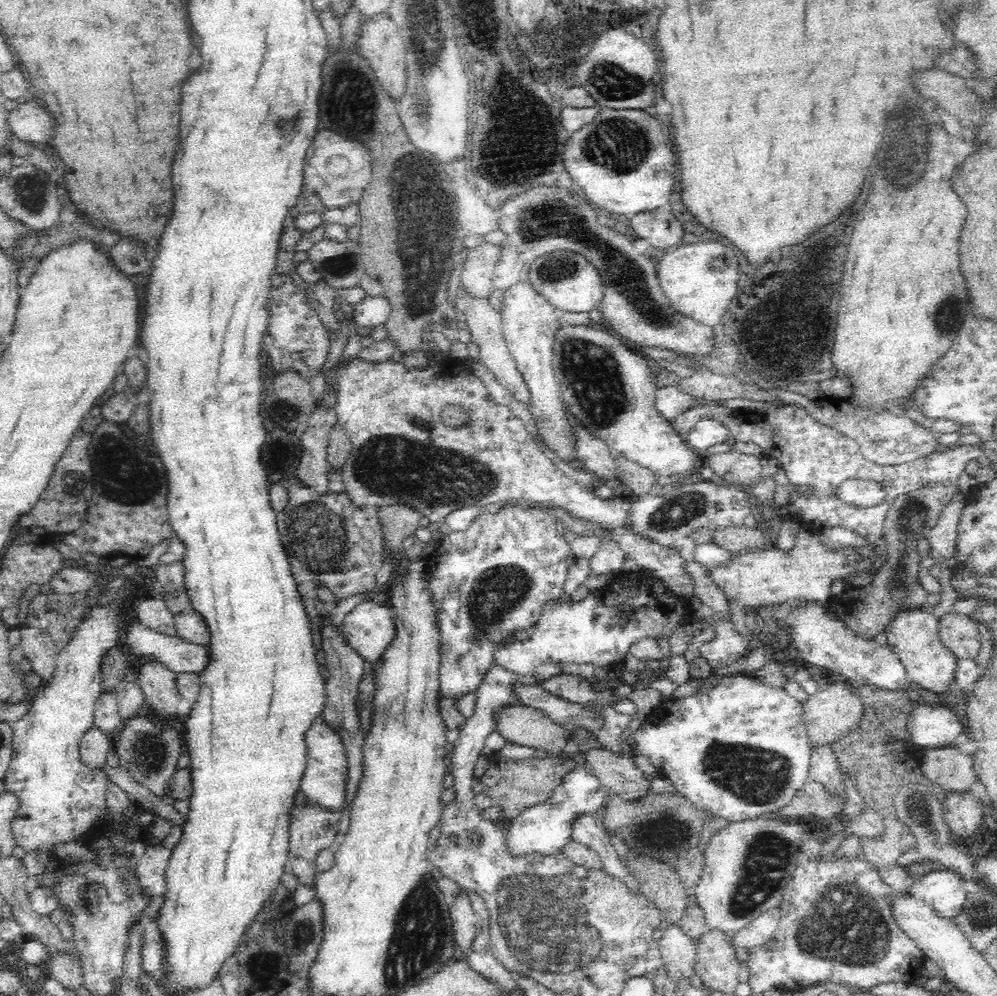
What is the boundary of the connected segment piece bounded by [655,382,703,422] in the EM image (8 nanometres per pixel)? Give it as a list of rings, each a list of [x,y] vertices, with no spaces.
[[[678,382],[657,388],[655,393],[656,408],[671,422],[676,420],[680,414],[684,414],[686,410],[692,410],[692,408],[700,406],[700,402],[703,399],[700,396],[684,391],[682,385]]]

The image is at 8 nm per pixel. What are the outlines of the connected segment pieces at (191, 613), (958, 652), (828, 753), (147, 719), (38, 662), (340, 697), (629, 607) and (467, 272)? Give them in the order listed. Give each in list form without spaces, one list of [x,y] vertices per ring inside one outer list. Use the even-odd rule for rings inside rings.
[[[191,604],[174,614],[178,635],[187,642],[208,646],[212,641],[212,632],[204,615]]]
[[[945,612],[938,619],[938,637],[957,658],[975,660],[979,654],[981,638],[972,615]]]
[[[832,742],[814,743],[811,747],[812,766],[809,774],[810,778],[828,784],[832,794],[844,794],[844,779],[840,774],[839,761]]]
[[[145,705],[124,719],[123,725],[116,731],[118,736],[116,740],[112,740],[112,749],[118,756],[118,766],[152,794],[164,796],[168,792],[166,786],[178,770],[178,760],[186,743],[184,726],[180,726],[180,722],[174,720],[174,716],[160,717],[160,714],[152,713],[148,705]]]
[[[19,626],[22,641],[20,653],[31,662],[33,670],[44,681],[49,681],[57,668],[60,646],[53,642],[47,630],[36,626]]]
[[[330,624],[325,627],[324,632],[324,647],[323,651],[326,655],[326,668],[328,671],[328,678],[325,679],[325,702],[323,704],[322,710],[319,712],[318,716],[322,717],[328,726],[338,733],[343,740],[347,758],[348,758],[348,776],[345,784],[345,799],[343,805],[341,806],[341,815],[338,823],[338,837],[342,838],[348,834],[349,826],[351,824],[351,808],[352,802],[356,800],[356,796],[360,792],[360,784],[364,780],[364,741],[365,732],[362,726],[362,721],[360,721],[360,698],[365,694],[362,693],[361,685],[366,678],[366,670],[364,670],[364,662],[361,656],[357,653],[352,646],[347,644],[346,639],[342,636],[341,632],[336,629],[332,629]]]
[[[642,569],[636,573],[620,572],[586,598],[572,601],[544,601],[541,618],[527,641],[513,642],[497,654],[497,663],[514,676],[533,676],[539,685],[568,673],[568,666],[590,665],[617,668],[640,640],[652,638],[658,645],[672,636],[689,619],[688,603],[681,595],[669,590],[661,578],[649,576]]]
[[[484,241],[469,250],[461,273],[461,284],[474,293],[493,290],[492,276],[496,264],[502,258],[505,244]]]

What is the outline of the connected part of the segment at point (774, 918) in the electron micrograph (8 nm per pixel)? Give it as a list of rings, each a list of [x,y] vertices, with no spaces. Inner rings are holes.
[[[773,908],[752,919],[750,924],[743,926],[732,938],[737,947],[750,950],[752,947],[765,943],[776,932],[780,922],[780,911]]]

